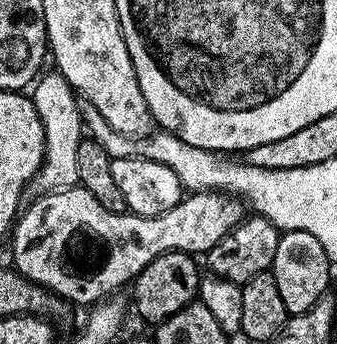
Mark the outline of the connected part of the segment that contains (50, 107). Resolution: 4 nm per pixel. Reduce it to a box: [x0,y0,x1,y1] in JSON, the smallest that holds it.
[30,71,85,191]

